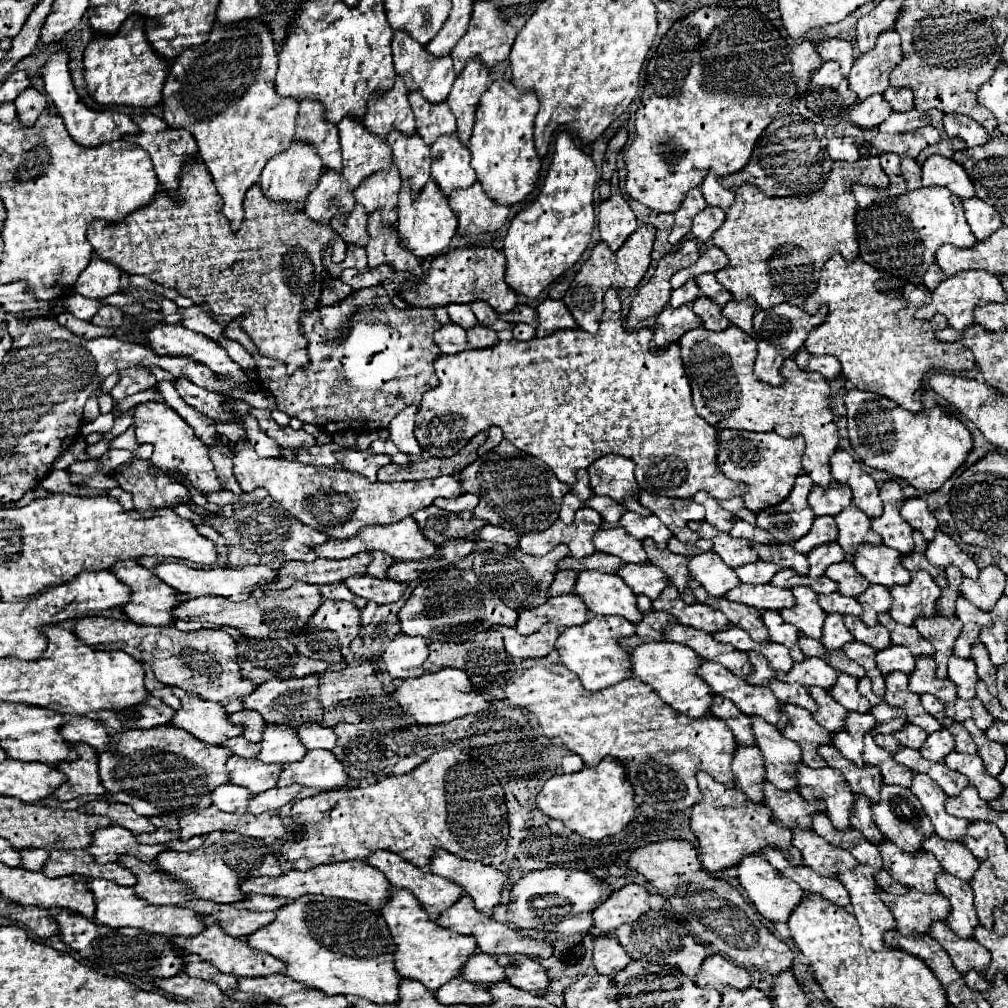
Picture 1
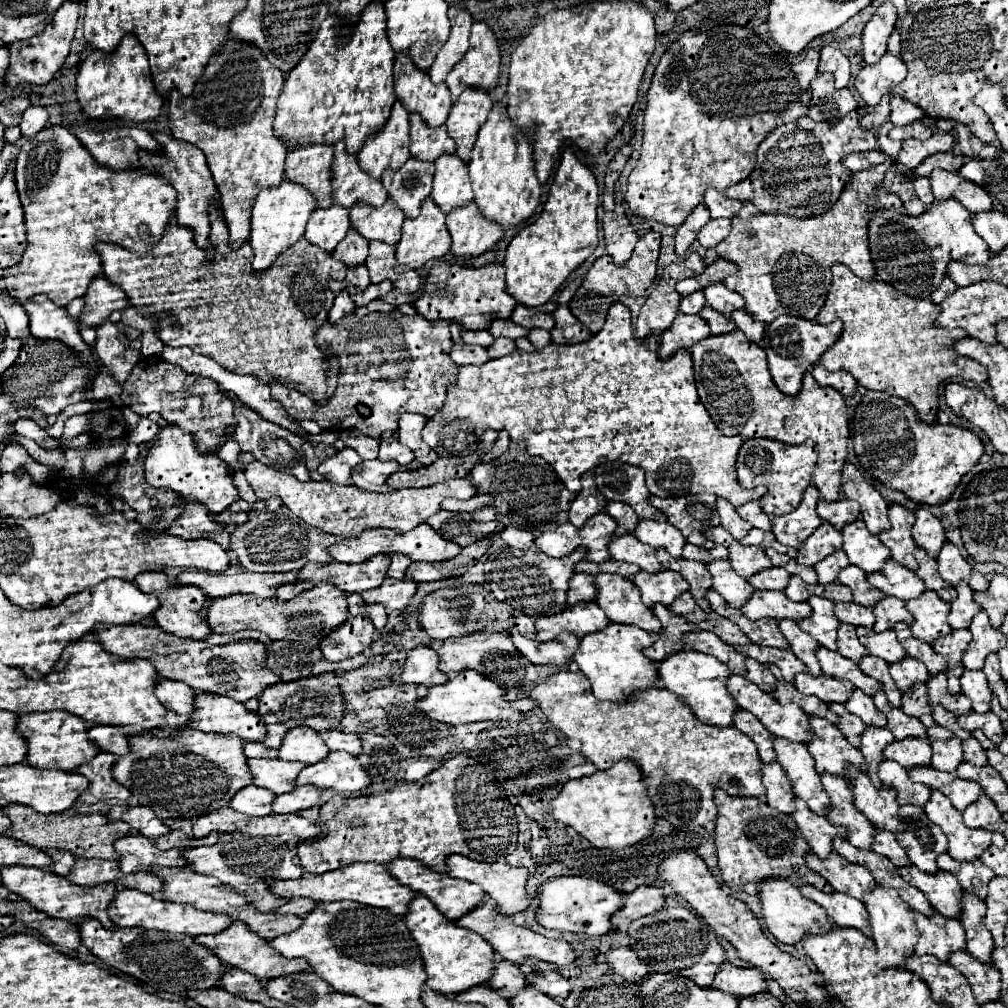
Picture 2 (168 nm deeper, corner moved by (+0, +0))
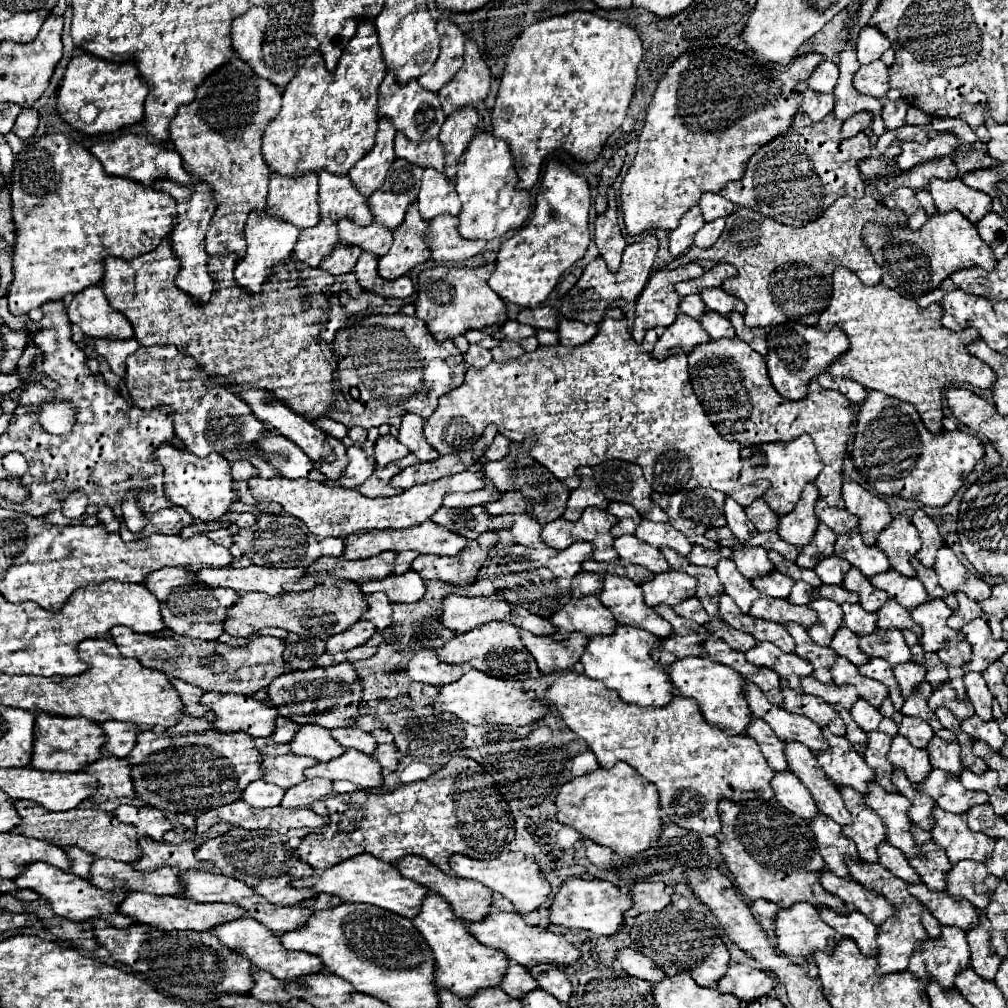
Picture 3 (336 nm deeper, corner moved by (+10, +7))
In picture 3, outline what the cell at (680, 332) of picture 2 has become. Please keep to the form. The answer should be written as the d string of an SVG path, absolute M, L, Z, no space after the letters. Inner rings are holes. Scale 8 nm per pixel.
M678 314L676 322L668 326L664 334L658 338L654 356L660 360L660 358L668 358L678 352L690 354L698 344L706 344L706 342L710 342L710 338L702 330L700 322L686 314Z

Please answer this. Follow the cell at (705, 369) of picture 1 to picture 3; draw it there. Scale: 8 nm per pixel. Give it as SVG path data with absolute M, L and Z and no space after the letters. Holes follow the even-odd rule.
M722 338L720 342L710 340L706 346L696 346L696 350L688 354L688 366L692 388L710 422L724 440L738 442L744 448L766 442L796 440L798 436L808 434L824 462L824 472L816 478L820 498L828 506L840 506L842 464L848 456L854 424L854 410L848 398L836 390L824 390L816 380L812 380L810 392L804 400L784 400L770 382L766 360L738 338Z

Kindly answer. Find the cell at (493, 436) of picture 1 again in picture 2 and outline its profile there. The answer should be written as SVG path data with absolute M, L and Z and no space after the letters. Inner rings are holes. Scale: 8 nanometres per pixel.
M504 429L498 431L498 439L496 439L494 447L484 455L484 461L492 461L494 457L500 457L500 455L508 449L508 445L510 445L510 437L508 437L508 433L506 433Z

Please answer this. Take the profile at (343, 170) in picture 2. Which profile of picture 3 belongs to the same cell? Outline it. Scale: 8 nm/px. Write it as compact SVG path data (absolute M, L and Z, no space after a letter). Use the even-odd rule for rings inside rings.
M322 170L318 180L320 180L318 206L322 220L340 222L344 218L350 218L360 226L372 224L368 200L358 194L356 186L352 186L352 182L346 176L334 176Z

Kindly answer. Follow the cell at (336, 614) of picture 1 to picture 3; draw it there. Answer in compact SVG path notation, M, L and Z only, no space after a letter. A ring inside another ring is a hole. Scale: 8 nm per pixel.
M360 620L360 622L356 622L356 626L350 626L348 632L328 638L326 652L336 654L336 652L344 652L344 650L364 646L376 632L378 632L378 628L370 620Z

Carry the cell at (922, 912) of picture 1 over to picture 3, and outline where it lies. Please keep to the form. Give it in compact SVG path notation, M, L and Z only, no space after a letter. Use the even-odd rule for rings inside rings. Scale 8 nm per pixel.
M944 926L940 940L928 940L916 954L910 958L908 970L922 982L938 982L944 990L954 988L954 978L960 970L970 968L970 946L966 942L966 932L956 926Z

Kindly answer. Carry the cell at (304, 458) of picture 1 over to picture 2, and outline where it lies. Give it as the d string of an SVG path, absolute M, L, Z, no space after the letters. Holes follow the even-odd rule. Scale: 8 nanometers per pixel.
M344 447L342 451L336 451L332 457L326 457L324 461L320 461L318 473L330 481L336 481L340 485L348 485L348 483L352 483L350 469L356 469L360 463L362 463L360 455L354 449Z

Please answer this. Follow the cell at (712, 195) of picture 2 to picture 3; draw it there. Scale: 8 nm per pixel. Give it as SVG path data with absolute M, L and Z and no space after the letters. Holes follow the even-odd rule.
M712 192L704 194L700 198L698 206L702 208L702 214L704 214L706 222L712 222L716 218L726 218L726 216L730 216L734 212L734 204L732 202L728 202L720 194L712 194Z

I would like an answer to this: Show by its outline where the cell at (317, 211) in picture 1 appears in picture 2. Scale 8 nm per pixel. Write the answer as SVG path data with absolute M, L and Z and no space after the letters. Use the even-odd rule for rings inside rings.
M332 203L326 209L316 207L312 211L304 237L326 251L334 251L334 247L344 239L348 229L350 229L348 209L338 203Z

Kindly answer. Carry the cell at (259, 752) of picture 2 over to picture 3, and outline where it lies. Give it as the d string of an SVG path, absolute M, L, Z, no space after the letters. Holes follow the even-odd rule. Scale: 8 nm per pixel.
M256 738L256 748L262 752L262 754L286 754L286 752L290 752L290 748L288 748L288 744L278 744L278 742L274 742L272 738Z

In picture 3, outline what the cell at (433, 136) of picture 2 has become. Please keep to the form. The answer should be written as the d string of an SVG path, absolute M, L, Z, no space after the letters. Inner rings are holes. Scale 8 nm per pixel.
M396 134L394 150L396 150L396 158L404 158L420 168L434 168L444 172L444 150L440 148L438 140L408 142L404 134Z

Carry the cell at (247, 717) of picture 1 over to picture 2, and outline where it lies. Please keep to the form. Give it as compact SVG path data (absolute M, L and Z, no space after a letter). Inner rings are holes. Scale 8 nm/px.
M266 723L266 737L264 737L264 745L278 749L280 741L282 741L282 733L286 733L286 725L282 723Z

